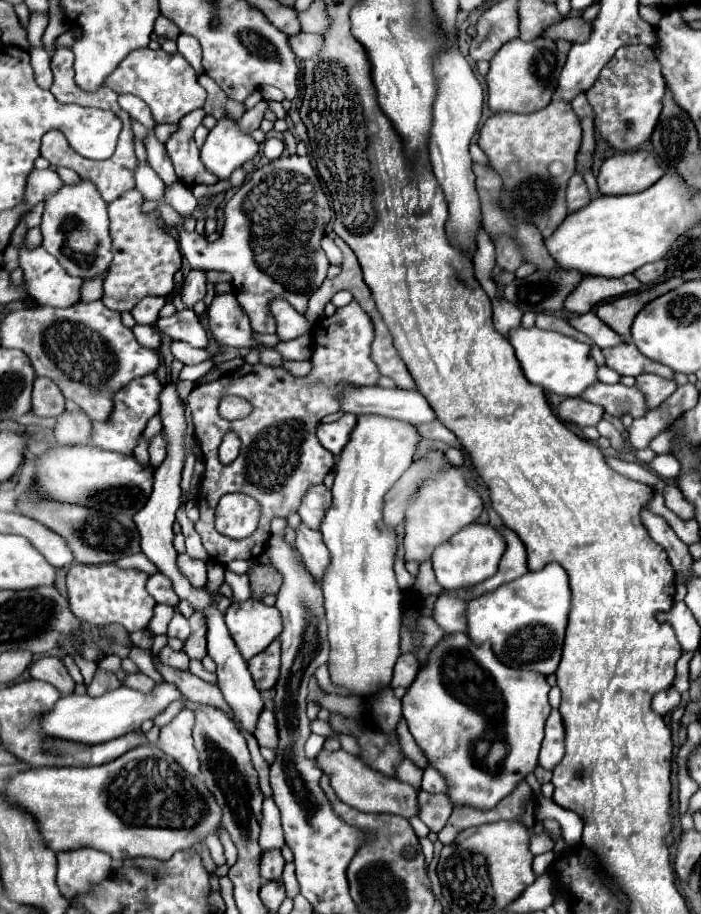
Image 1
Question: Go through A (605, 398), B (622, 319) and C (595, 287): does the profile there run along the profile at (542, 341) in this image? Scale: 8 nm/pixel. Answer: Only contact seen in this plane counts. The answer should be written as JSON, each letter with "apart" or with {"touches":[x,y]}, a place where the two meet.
{"A":{"touches":[586,387]},"B":"apart","C":"apart"}

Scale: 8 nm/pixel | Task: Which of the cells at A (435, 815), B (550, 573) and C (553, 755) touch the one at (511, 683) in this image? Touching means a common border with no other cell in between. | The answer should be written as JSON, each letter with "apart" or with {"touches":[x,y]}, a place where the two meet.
{"A":{"touches":[449,799]},"B":{"touches":[499,659]},"C":{"touches":[543,737]}}

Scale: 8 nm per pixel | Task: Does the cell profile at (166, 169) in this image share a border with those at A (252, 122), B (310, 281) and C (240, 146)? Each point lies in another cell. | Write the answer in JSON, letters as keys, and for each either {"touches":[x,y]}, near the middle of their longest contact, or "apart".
{"A":"apart","B":{"touches":[156,173]},"C":"apart"}

